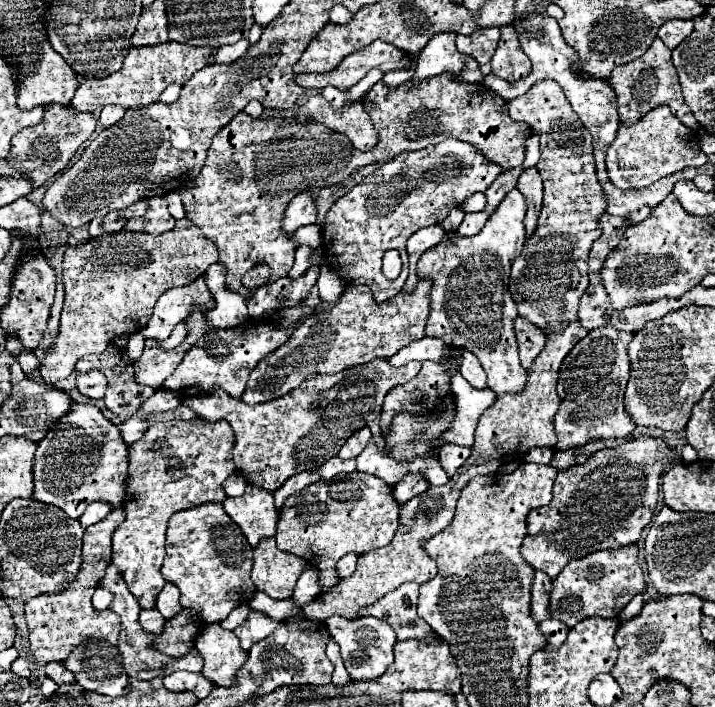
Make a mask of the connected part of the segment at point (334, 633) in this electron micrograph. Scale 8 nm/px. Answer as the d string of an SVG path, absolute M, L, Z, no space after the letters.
M329 617L325 621L331 637L341 647L341 659L345 663L345 669L351 677L351 681L373 681L381 673L385 673L387 665L393 663L393 647L397 643L397 637L393 629L375 617L359 617L359 619L343 619L343 617Z

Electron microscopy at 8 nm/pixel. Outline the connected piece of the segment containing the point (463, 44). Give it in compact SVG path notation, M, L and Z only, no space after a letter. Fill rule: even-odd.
M489 27L489 29L481 29L473 35L457 35L456 46L459 53L471 55L483 65L483 63L491 61L493 47L497 47L497 41L499 41L499 29Z

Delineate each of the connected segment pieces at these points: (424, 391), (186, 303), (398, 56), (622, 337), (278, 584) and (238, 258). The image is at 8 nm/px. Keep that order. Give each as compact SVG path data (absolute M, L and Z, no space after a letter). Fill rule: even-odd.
M449 357L445 365L423 361L423 367L413 377L413 381L393 387L387 393L381 409L381 431L389 431L393 415L399 411L425 413L427 409L437 409L437 401L441 401L445 393L451 393L449 371L457 371L457 363L453 361L453 357Z
M197 277L193 283L189 283L185 287L175 287L175 289L169 289L167 293L163 293L159 297L159 301L155 303L153 317L143 327L143 337L153 337L159 341L167 339L171 335L173 327L191 313L193 305L201 305L203 309L215 307L215 301L213 301L203 277Z
M381 39L369 43L367 47L345 57L333 71L329 73L299 73L295 75L295 83L305 89L321 89L325 85L333 85L337 89L349 89L359 79L363 79L371 69L393 71L407 69L411 65L411 55L401 51L399 47L385 43Z
M601 327L581 339L573 351L565 357L557 393L561 399L559 411L553 419L557 445L555 451L581 451L587 443L599 439L627 439L637 427L625 411L625 385L629 379L629 357L627 345L633 333L621 333L617 329Z
M267 537L253 549L251 579L257 591L273 599L287 599L293 595L297 577L305 565L303 557L281 551L275 545L275 537Z
M295 109L281 111L279 119L253 119L245 111L239 111L215 137L207 151L207 163L199 177L193 179L193 187L181 187L179 195L185 205L189 219L199 225L205 237L209 237L217 249L219 249L219 263L225 265L225 285L229 291L243 295L245 299L251 299L255 289L245 289L241 279L243 275L259 265L267 263L271 273L269 281L273 283L279 277L287 277L287 273L293 267L295 257L295 243L287 233L281 233L281 217L285 211L285 205L299 193L307 191L311 185L305 181L305 165L309 161L321 161L325 153L333 153L341 141L333 137L333 131L319 123L297 123L291 119L295 115Z

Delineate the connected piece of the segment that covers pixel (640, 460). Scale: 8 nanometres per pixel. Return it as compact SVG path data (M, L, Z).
M641 435L619 447L593 453L583 465L559 471L553 483L553 501L533 509L527 517L527 537L521 545L523 559L555 579L573 559L635 543L655 511L659 477L675 459L675 447L659 437Z

